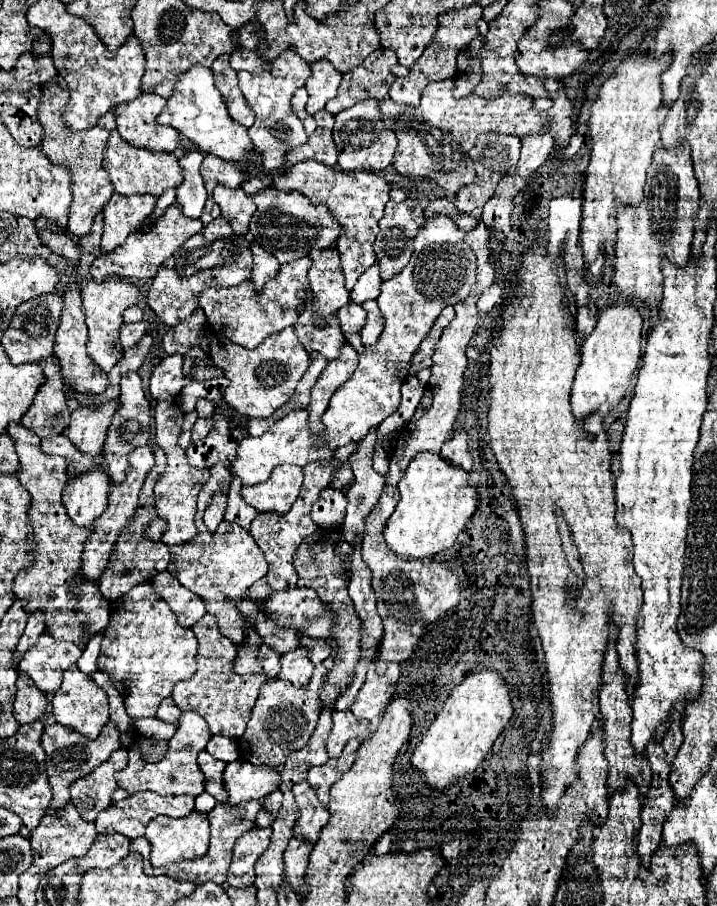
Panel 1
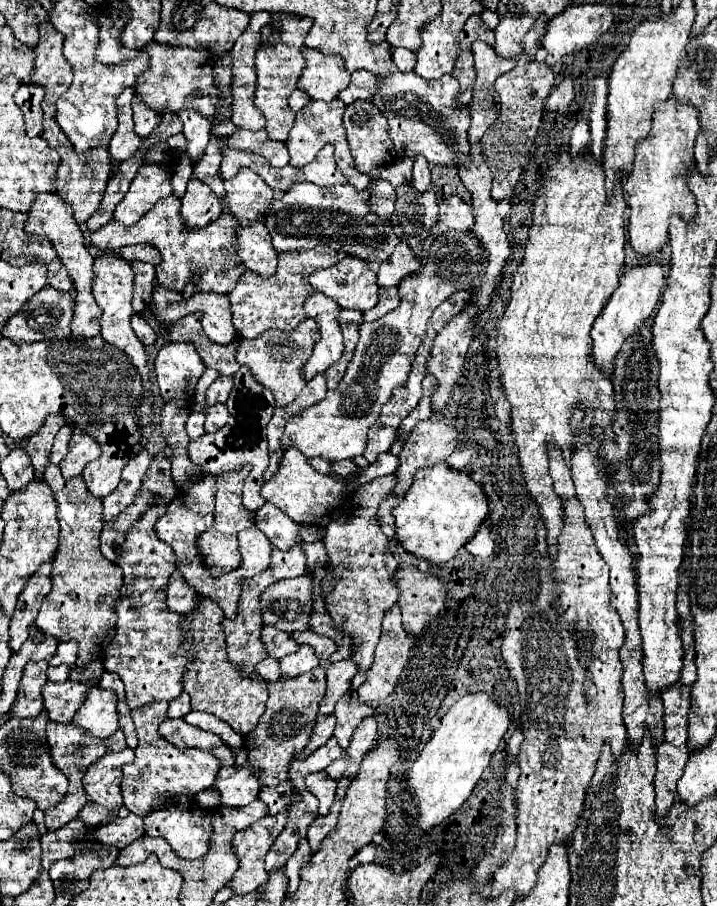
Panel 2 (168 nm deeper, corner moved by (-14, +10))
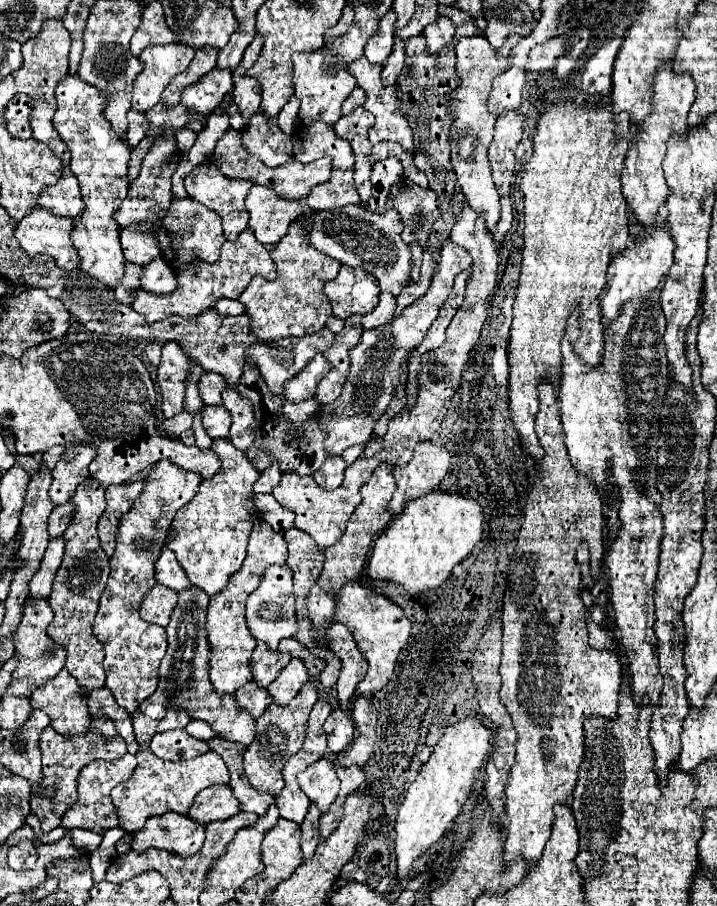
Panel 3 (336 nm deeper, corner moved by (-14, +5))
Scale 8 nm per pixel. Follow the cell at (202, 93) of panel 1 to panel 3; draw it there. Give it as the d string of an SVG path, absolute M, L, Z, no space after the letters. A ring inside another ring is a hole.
M179 43L147 47L139 55L143 71L137 75L133 85L133 109L145 113L155 107L171 77L185 71L193 61L193 55L195 51L191 47Z

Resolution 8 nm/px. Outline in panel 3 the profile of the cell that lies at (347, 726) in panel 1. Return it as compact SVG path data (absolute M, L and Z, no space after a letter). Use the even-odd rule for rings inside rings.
M335 709L327 721L325 721L325 733L327 733L327 741L329 741L329 749L333 753L341 753L347 743L353 737L353 721L347 713L343 713L341 709Z

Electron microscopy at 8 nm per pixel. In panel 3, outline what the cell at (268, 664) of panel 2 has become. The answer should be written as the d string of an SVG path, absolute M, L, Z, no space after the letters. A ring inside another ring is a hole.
M249 681L241 689L237 689L233 695L235 695L237 705L243 711L247 711L253 719L261 717L261 713L271 705L271 697L269 697L267 689L259 689L253 681Z

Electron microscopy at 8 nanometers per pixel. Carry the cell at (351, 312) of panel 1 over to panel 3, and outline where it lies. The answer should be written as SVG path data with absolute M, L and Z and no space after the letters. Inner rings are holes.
M341 265L337 279L325 285L325 293L333 305L333 315L347 319L355 313L367 315L379 301L379 283L363 267Z

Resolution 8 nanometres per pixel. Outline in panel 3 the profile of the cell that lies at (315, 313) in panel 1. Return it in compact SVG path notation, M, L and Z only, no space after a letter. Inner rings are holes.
M323 355L313 357L313 361L301 373L297 373L283 385L283 397L291 403L299 403L313 397L317 383L327 375L327 369L331 369L331 363Z

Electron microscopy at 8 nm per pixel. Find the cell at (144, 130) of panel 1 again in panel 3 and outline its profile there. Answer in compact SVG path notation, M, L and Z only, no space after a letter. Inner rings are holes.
M131 109L131 111L127 113L127 121L129 121L129 127L127 127L125 139L127 139L127 143L129 143L131 147L137 147L139 141L147 135L147 129L149 129L147 119L145 119L145 115L143 115L141 111L133 111L133 109Z

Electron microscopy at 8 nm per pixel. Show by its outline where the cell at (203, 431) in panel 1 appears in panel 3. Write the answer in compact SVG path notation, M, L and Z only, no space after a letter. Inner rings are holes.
M205 405L201 417L203 417L203 427L211 439L227 437L231 415L227 413L227 409L223 409L223 405Z

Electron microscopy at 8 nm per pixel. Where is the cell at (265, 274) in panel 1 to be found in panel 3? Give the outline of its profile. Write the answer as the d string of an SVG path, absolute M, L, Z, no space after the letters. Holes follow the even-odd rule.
M245 229L237 241L225 241L221 247L221 255L217 263L205 263L199 257L195 257L191 263L187 263L177 273L177 287L169 295L155 295L145 289L135 289L135 305L131 307L145 317L147 323L155 323L169 315L181 315L181 317L195 317L203 313L205 309L211 309L219 299L239 299L239 295L247 289L249 281L255 275L263 275L269 281L275 279L275 265L271 261L269 251L255 239L251 229Z

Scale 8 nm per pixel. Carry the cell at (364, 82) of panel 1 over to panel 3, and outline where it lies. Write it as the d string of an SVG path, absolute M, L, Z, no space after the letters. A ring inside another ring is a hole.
M355 87L355 89L351 91L351 95L349 95L349 97L345 99L345 103L343 103L343 115L347 115L347 113L351 113L353 109L361 107L363 101L365 101L363 89L361 89L361 87Z

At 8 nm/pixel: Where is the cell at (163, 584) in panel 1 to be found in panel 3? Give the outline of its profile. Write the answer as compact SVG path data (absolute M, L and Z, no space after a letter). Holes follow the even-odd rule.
M157 583L155 589L149 589L145 599L141 601L139 615L149 623L165 627L171 617L173 605L175 605L175 591Z

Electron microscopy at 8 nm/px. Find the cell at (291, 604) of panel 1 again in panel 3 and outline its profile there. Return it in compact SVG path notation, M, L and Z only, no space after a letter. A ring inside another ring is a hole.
M271 565L265 569L259 587L247 599L245 611L247 627L251 635L267 645L267 649L275 651L279 641L285 637L293 637L297 633L297 619L295 619L295 597L293 597L293 581L291 569L287 565Z

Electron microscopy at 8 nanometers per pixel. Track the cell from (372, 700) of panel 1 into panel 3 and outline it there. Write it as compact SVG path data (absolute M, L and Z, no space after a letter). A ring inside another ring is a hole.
M349 583L343 589L339 589L335 595L333 619L347 625L347 629L351 629L359 651L369 663L369 671L365 679L357 685L357 695L371 695L383 689L389 677L393 675L399 651L403 649L403 645L411 635L411 621L405 617L403 609L393 601L389 601L387 597L373 595L371 589L365 589L359 583Z

